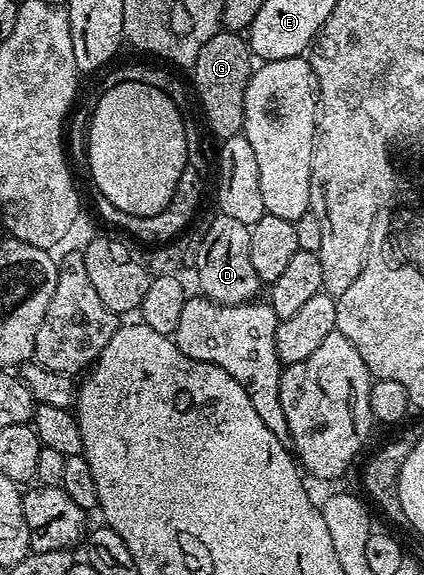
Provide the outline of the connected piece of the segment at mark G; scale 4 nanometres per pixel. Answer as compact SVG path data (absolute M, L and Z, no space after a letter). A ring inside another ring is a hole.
M221 31L202 43L202 51L198 51L198 59L190 67L192 81L196 84L196 97L204 108L203 120L206 122L207 132L209 129L216 139L241 136L246 87L254 72L252 61L254 62L254 54L241 34Z

